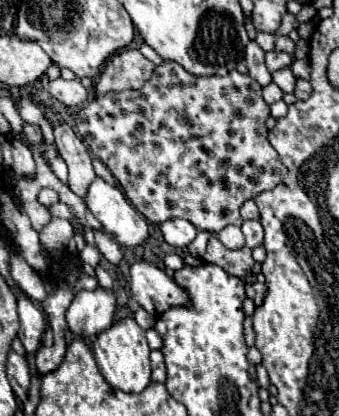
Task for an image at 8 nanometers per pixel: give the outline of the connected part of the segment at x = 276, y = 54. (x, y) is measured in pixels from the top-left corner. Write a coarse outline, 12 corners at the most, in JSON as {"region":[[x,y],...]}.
{"region":[[280,51],[266,53],[270,73],[294,63],[294,55]]}

